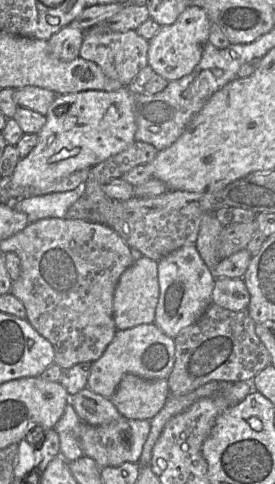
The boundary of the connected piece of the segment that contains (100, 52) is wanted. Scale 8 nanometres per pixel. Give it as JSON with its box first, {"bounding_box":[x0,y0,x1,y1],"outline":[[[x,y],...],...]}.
{"bounding_box":[79,25,149,86],"outline":[[[94,25],[84,31],[79,57],[95,62],[106,76],[119,81],[123,86],[132,84],[134,77],[148,65],[149,41],[136,30],[114,32],[105,26]]]}

